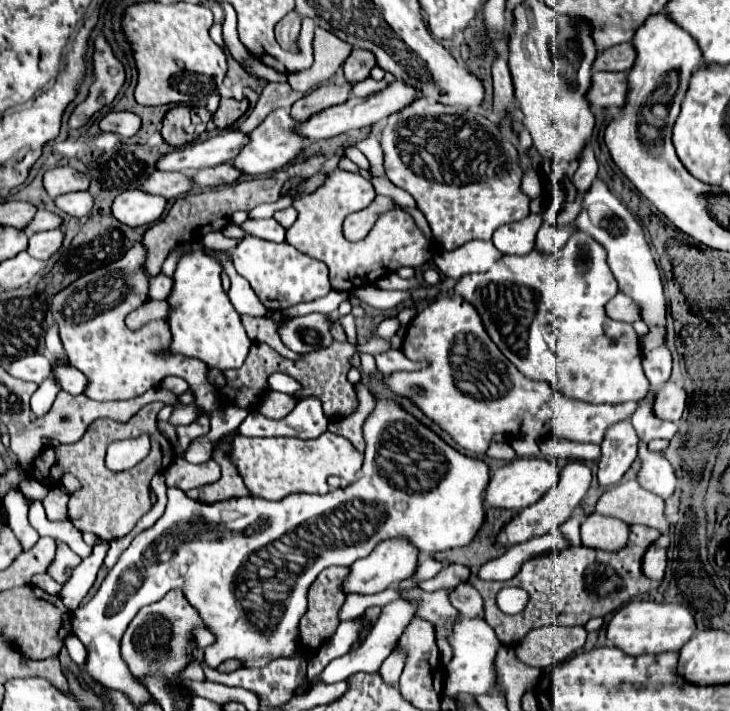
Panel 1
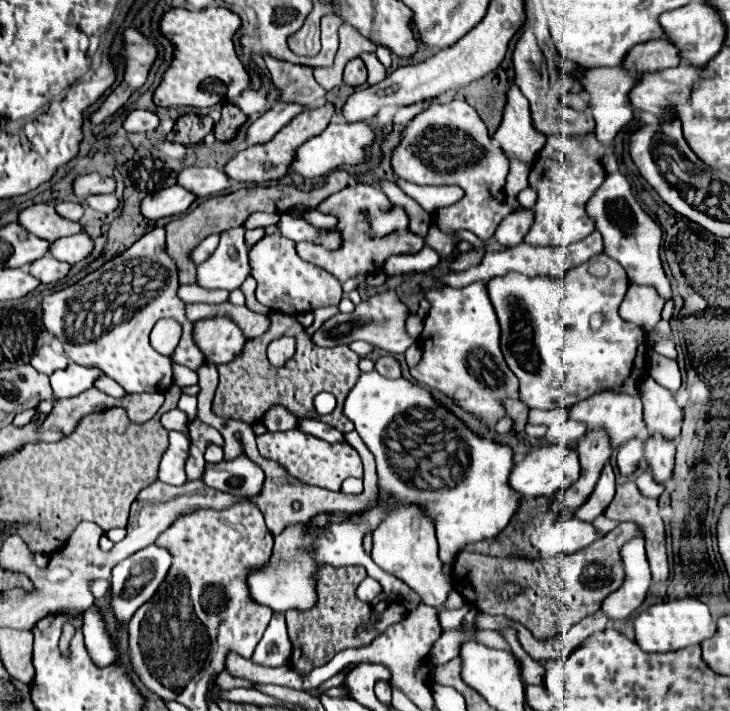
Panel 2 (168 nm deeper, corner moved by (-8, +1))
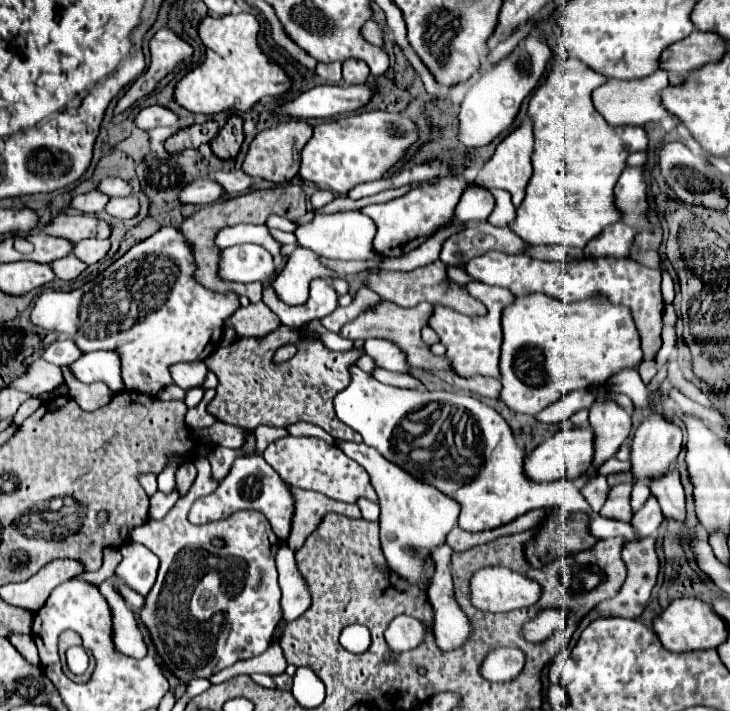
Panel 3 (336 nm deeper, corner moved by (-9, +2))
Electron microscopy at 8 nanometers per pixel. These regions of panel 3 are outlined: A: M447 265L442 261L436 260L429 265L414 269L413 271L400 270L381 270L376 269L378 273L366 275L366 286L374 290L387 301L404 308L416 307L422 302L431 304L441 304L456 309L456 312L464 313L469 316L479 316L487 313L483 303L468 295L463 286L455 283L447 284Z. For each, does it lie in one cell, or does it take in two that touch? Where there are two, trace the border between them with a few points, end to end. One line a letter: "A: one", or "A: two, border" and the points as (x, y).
A: one

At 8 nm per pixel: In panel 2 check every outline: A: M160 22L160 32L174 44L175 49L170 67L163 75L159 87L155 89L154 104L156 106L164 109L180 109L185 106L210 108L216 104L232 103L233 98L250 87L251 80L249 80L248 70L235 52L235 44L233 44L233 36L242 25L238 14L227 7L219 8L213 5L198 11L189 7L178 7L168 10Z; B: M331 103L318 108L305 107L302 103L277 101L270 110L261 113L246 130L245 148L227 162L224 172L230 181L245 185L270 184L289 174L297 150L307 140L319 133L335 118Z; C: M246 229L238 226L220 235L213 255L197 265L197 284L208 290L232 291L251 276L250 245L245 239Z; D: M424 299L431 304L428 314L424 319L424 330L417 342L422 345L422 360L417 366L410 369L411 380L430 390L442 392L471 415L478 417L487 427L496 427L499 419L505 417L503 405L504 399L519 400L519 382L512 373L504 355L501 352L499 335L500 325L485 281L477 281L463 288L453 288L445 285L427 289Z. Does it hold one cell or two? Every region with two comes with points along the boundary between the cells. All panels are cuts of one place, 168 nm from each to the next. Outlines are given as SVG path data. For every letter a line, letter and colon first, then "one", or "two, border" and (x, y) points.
A: one
B: two, border (306, 108), (283, 125), (267, 141), (254, 143), (246, 147)
C: one
D: one

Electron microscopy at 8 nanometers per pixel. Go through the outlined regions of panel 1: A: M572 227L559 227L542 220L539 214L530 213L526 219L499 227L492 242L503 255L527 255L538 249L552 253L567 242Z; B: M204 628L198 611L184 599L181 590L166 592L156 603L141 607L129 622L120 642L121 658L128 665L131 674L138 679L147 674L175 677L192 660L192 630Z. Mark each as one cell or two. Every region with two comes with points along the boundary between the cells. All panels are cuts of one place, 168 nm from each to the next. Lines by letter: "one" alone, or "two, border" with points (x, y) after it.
A: two, border (543, 221), (533, 238), (533, 248)
B: one

